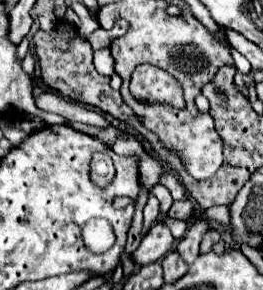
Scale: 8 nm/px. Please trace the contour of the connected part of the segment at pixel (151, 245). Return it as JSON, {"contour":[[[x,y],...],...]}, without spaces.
{"contour":[[[155,223],[143,237],[143,243],[139,245],[139,249],[131,255],[131,259],[133,259],[133,263],[143,267],[143,265],[149,265],[149,263],[165,257],[171,251],[171,247],[173,247],[171,231],[165,225]]]}

